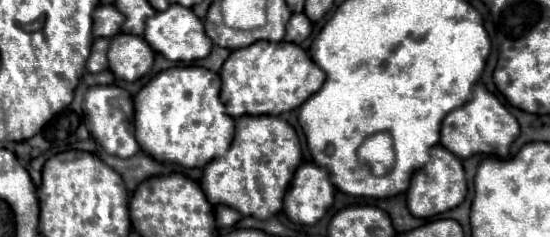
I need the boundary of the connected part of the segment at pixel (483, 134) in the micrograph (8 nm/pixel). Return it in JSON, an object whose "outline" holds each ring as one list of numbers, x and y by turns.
{"outline":[[476,83,472,89,472,99,444,117,440,129,440,143,460,159,476,153,506,157,510,143,518,137,518,133,520,127,514,115,482,83]]}

